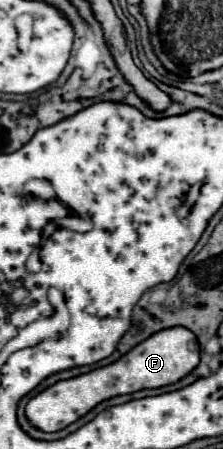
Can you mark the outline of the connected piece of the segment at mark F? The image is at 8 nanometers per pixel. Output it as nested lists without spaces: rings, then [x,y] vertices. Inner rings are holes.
[[[185,327],[163,329],[151,335],[149,339],[145,339],[143,343],[139,343],[137,347],[133,347],[119,361],[47,387],[27,403],[25,415],[29,423],[41,431],[47,433],[61,431],[69,427],[73,421],[77,421],[79,417],[83,417],[85,413],[89,413],[95,405],[99,405],[105,399],[111,399],[115,395],[135,393],[139,389],[157,389],[157,387],[177,383],[179,379],[189,375],[197,365],[199,365],[197,337]]]

